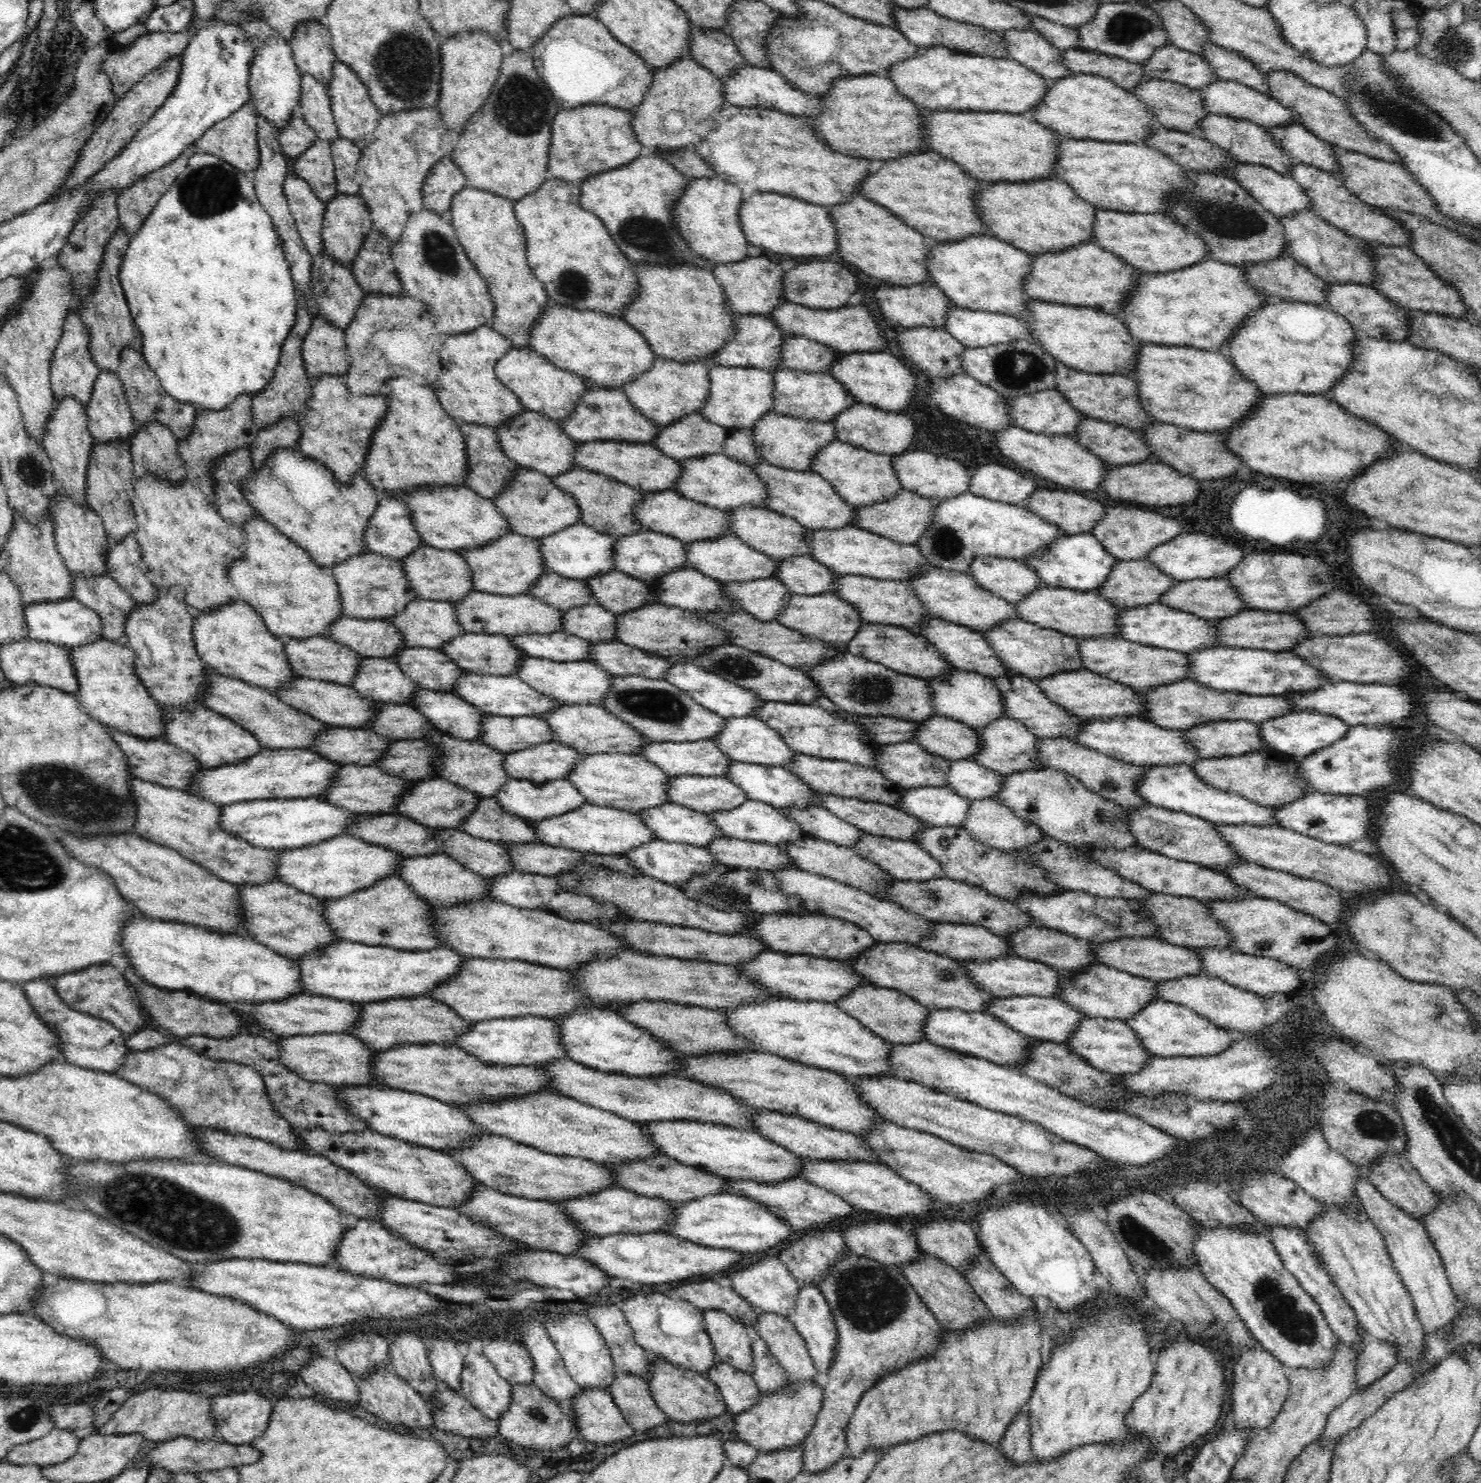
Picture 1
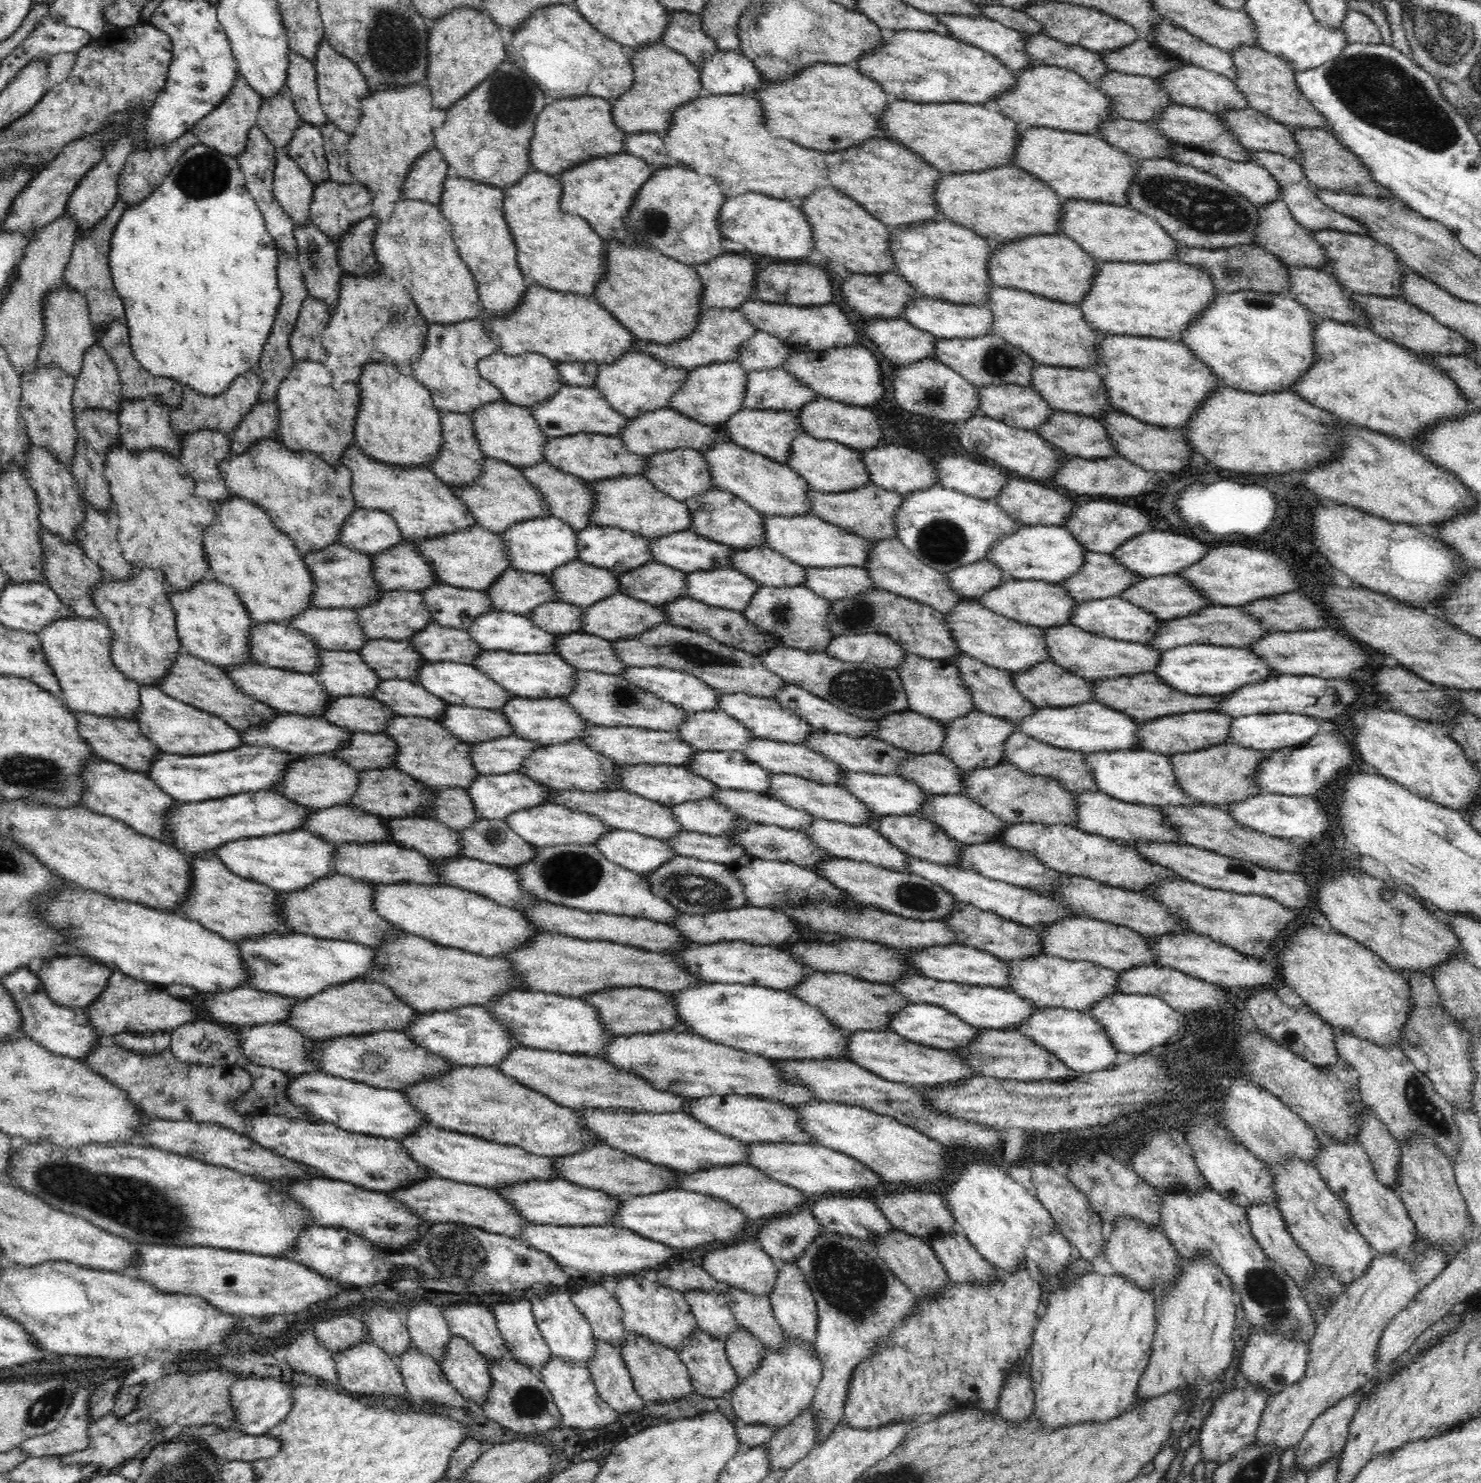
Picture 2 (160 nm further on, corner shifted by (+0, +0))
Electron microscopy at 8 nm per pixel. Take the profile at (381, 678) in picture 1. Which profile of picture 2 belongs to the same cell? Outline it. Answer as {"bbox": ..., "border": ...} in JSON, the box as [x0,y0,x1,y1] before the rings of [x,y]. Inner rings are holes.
{"bbox":[312,649,382,697],"border":[[[322,649],[319,667],[312,672],[333,697],[367,696],[382,680],[356,651]]]}

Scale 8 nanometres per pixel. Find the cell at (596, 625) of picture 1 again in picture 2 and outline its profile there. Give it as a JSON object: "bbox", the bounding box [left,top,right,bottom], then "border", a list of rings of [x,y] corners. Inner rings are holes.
{"bbox":[526,601,583,635],"border":[[[548,601],[534,607],[526,616],[534,626],[552,635],[561,635],[573,632],[583,632],[581,618],[583,609],[574,604],[562,601]]]}

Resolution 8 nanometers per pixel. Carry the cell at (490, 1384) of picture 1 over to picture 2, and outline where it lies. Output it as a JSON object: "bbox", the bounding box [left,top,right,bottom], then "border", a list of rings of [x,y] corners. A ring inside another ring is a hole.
{"bbox":[438,1334,492,1406],"border":[[[453,1334],[446,1345],[444,1360],[438,1363],[442,1373],[460,1395],[477,1406],[484,1406],[492,1390],[488,1360],[464,1338]]]}

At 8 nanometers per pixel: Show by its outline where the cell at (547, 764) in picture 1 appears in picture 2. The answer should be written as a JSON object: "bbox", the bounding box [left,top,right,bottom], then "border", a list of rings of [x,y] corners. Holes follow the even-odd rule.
{"bbox":[470,735,542,775],"border":[[[510,735],[470,745],[474,768],[480,775],[489,775],[519,772],[531,752],[542,744]]]}

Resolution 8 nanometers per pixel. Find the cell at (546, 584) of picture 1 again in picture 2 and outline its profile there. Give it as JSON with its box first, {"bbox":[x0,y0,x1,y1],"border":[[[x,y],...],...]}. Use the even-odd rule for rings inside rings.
{"bbox":[484,567,560,616],"border":[[[508,567],[484,591],[493,608],[525,616],[543,602],[560,601],[546,575],[512,567]]]}

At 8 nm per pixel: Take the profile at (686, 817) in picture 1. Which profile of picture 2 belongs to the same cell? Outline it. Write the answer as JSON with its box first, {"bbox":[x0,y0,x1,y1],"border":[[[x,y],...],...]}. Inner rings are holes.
{"bbox":[549,789,683,838],"border":[[[616,789],[615,791],[588,791],[588,790],[558,790],[549,796],[549,803],[569,808],[570,810],[581,811],[582,814],[595,816],[600,822],[604,822],[614,829],[634,831],[647,837],[665,838],[671,837],[674,833],[681,831],[683,826],[673,817],[670,806],[660,802],[651,801],[638,794]]]}

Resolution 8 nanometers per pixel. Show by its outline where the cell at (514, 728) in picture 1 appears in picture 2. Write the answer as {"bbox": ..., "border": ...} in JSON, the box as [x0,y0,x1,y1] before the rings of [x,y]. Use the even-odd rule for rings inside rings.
{"bbox":[438,704,514,744],"border":[[[449,704],[438,721],[450,734],[470,744],[514,735],[500,710]]]}

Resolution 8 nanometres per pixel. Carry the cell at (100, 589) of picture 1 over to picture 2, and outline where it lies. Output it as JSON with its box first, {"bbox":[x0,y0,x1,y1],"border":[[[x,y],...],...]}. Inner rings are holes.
{"bbox":[40,527,109,620],"border":[[[40,527],[41,549],[44,554],[45,583],[60,597],[60,600],[79,618],[93,618],[104,620],[101,611],[93,603],[91,592],[100,581],[108,581],[109,576],[104,573],[95,562],[86,556],[86,553],[70,541],[54,535],[52,531]]]}

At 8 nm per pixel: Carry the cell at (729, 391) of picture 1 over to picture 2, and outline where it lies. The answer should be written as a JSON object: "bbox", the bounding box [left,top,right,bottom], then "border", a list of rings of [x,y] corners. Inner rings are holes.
{"bbox":[668,361,748,425],"border":[[[735,361],[714,362],[688,371],[686,382],[680,385],[678,394],[670,400],[668,409],[706,425],[724,424],[732,415],[744,410],[744,394],[748,373]]]}

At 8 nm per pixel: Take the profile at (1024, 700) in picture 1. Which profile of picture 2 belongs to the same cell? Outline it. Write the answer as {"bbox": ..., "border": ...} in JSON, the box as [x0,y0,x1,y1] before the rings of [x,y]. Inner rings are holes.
{"bbox":[950,654,1038,724],"border":[[[966,654],[962,656],[954,656],[950,661],[959,672],[961,678],[961,685],[967,686],[967,690],[971,694],[971,698],[974,708],[979,711],[991,714],[995,717],[1006,718],[1008,721],[1012,721],[1017,724],[1018,721],[1027,719],[1038,706],[1032,704],[1029,700],[1026,700],[1021,692],[1016,690],[1014,686],[1011,671],[1002,670],[993,666],[988,666],[984,662],[971,658]]]}

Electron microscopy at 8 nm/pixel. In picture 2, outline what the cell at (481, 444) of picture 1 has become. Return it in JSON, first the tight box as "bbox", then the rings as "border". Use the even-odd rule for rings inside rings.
{"bbox":[427,412,486,487],"border":[[[441,412],[442,437],[444,446],[439,453],[427,464],[438,478],[442,479],[454,487],[469,485],[473,483],[481,473],[481,466],[486,456],[480,450],[476,431],[474,431],[474,421],[469,415]]]}

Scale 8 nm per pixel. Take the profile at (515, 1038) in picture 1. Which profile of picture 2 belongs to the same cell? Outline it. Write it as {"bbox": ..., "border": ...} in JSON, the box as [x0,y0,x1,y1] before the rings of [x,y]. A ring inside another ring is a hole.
{"bbox":[402,1005,520,1067],"border":[[[478,1005],[420,1013],[417,1019],[402,1031],[418,1046],[423,1046],[426,1050],[453,1062],[454,1065],[497,1067],[516,1045],[520,1045],[486,1007]]]}

